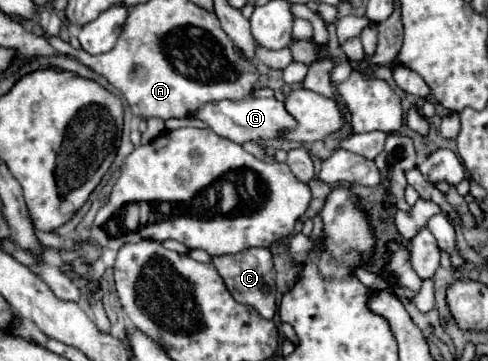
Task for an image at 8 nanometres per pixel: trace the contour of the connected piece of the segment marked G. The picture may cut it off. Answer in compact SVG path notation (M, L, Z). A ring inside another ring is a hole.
M248 95L242 101L218 101L204 105L198 109L198 113L192 113L192 117L204 121L208 129L212 129L216 135L230 139L234 143L246 143L246 141L260 141L260 139L274 139L280 135L282 129L290 129L296 125L296 121L286 113L284 103L276 101L274 97L254 97Z

